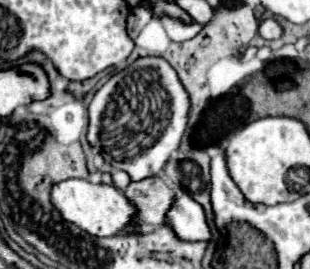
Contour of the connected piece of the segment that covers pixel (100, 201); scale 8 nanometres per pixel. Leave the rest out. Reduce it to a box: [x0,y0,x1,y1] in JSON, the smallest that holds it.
[50,179,136,237]

